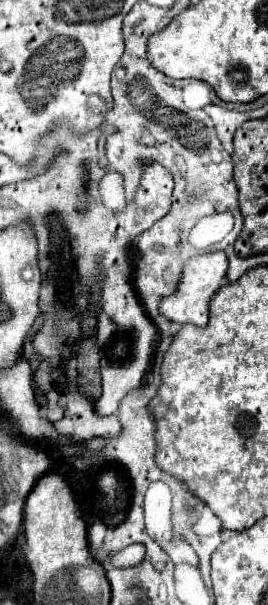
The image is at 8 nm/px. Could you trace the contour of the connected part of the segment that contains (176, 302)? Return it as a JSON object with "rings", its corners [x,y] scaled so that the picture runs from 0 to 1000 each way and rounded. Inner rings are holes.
{"rings":[[[784,417],[754,423],[724,423],[694,430],[679,440],[657,479],[634,489],[604,489],[590,499],[590,512],[634,529],[664,536],[731,536],[731,539],[769,539],[776,532],[776,499],[806,486],[806,479],[843,466],[843,443],[851,430],[836,417]]]}

